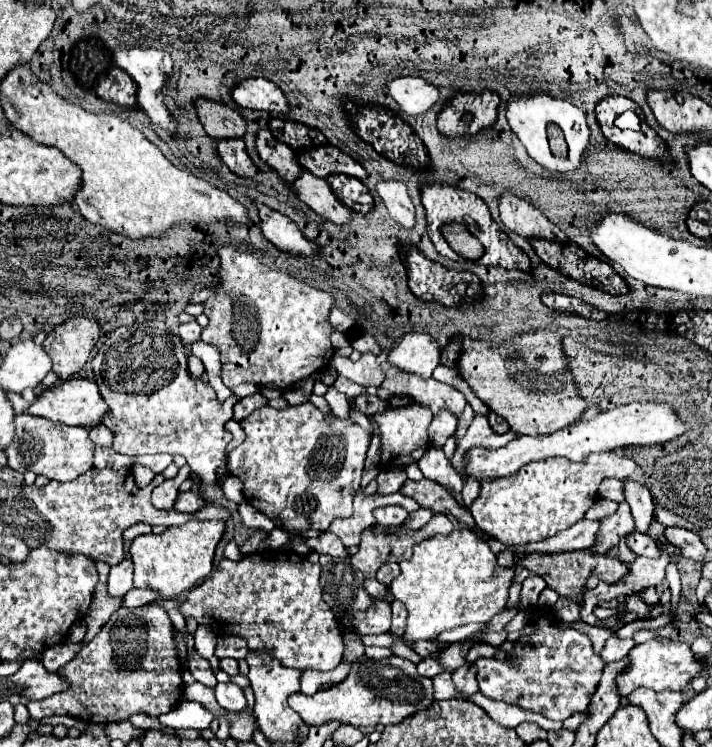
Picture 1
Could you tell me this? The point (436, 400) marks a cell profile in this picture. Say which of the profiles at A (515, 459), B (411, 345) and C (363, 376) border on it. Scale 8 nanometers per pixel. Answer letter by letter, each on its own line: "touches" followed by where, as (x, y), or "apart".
A: apart
B: touches (403, 371)
C: touches (382, 370)

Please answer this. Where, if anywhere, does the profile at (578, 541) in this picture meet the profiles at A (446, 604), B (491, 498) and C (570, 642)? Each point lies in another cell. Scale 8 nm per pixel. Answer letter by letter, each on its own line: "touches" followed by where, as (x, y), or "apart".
A: touches (490, 548)
B: touches (538, 540)
C: apart

